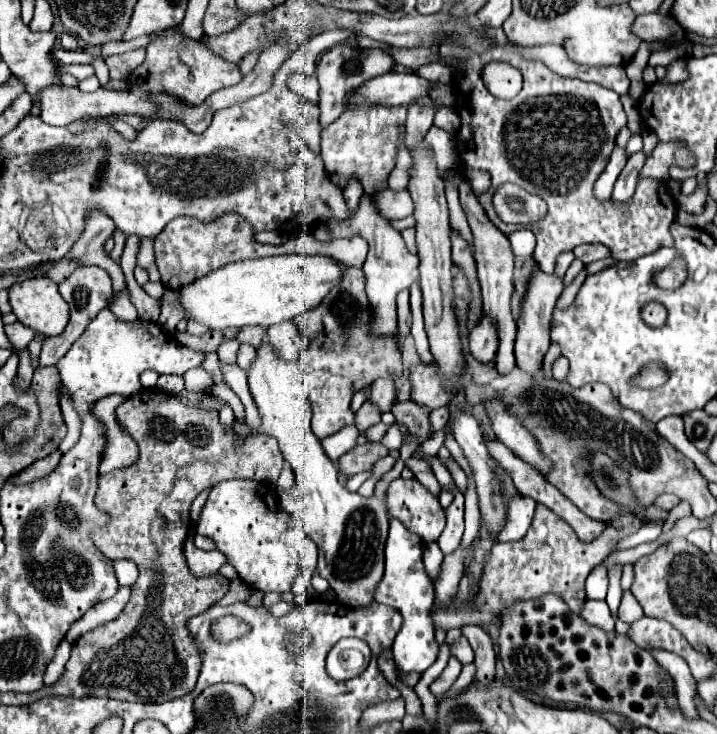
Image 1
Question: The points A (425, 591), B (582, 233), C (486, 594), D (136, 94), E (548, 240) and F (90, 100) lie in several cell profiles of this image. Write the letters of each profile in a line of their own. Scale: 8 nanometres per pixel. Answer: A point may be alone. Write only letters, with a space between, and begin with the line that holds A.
A
B E
C
D F

